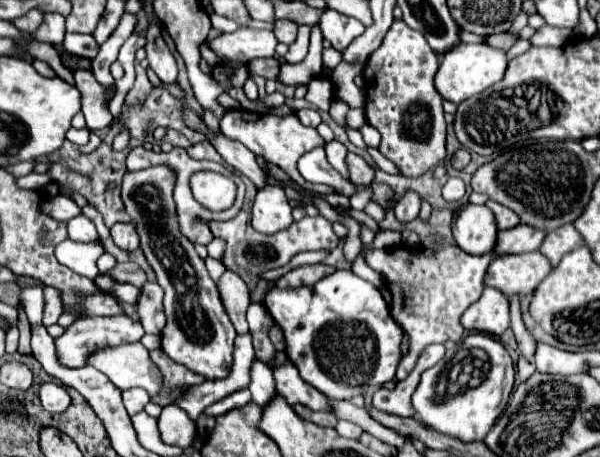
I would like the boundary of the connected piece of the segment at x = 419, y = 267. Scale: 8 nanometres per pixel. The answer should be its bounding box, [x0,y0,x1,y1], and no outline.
[365,246,491,380]

